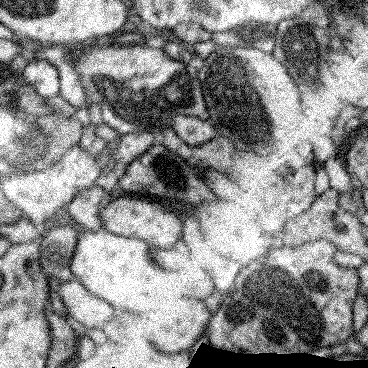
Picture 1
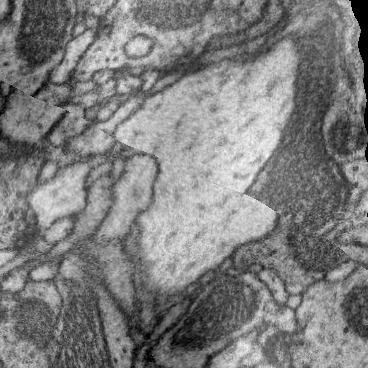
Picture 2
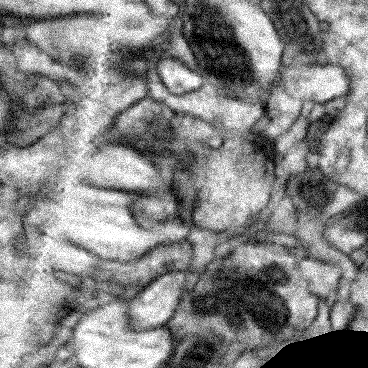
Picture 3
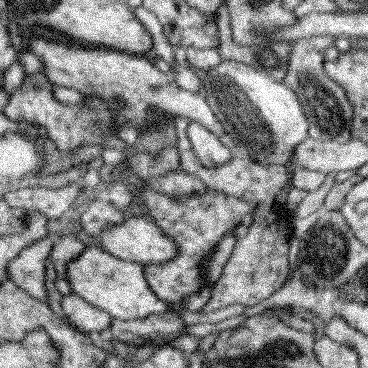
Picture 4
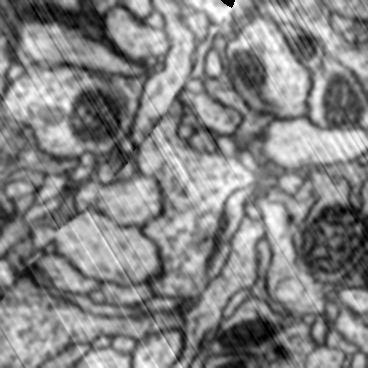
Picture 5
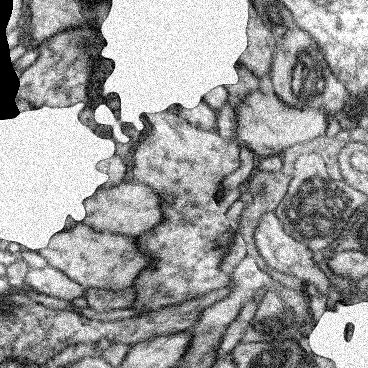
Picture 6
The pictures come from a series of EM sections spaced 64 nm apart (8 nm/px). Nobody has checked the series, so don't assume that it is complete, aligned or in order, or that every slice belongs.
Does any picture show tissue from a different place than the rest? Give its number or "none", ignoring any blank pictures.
2

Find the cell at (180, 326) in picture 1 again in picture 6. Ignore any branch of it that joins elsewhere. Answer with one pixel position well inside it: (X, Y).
(149, 360)

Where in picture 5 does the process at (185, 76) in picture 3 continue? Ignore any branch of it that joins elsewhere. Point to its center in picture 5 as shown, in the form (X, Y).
(213, 115)

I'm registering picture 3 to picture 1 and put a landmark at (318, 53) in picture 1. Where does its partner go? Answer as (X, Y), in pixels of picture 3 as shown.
(303, 0)

